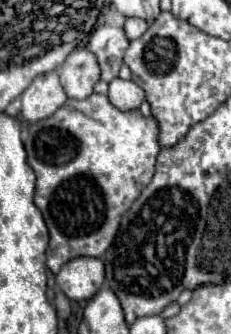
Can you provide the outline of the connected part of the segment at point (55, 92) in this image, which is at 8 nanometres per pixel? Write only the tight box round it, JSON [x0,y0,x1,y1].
[22,72,66,122]

